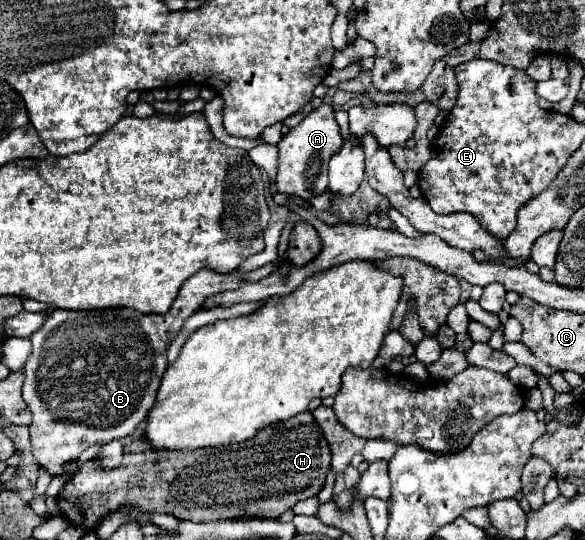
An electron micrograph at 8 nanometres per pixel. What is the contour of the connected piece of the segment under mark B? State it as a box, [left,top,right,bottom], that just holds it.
[23,269,245,475]

